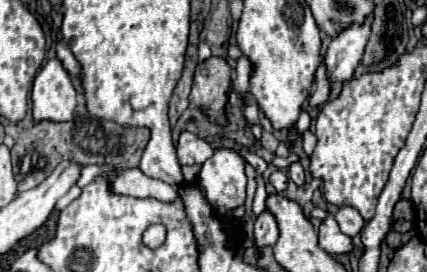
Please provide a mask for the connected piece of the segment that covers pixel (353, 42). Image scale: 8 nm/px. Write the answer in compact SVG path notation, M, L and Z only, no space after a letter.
M367 17L363 25L351 25L351 29L343 29L343 33L331 41L325 55L329 81L345 83L353 77L353 71L361 63L365 43L369 39L369 19L371 17Z

